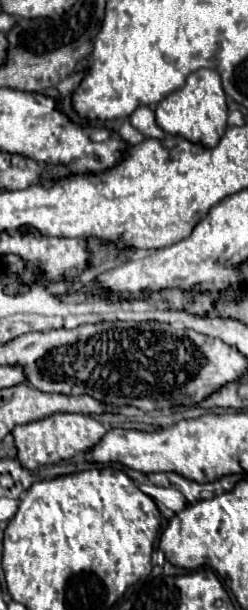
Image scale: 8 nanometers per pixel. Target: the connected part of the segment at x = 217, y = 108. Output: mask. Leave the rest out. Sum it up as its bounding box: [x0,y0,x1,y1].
[156,70,226,148]

